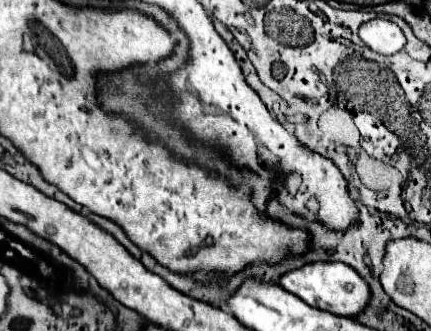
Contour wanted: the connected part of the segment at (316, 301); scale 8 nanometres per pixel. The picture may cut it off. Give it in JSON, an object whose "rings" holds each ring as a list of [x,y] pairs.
{"rings":[[[315,261],[307,263],[299,269],[287,271],[279,277],[279,285],[289,293],[301,297],[307,305],[317,307],[321,311],[329,311],[333,315],[357,315],[365,309],[369,301],[369,285],[359,277],[359,273],[345,265],[345,263],[331,263],[331,261]]]}

